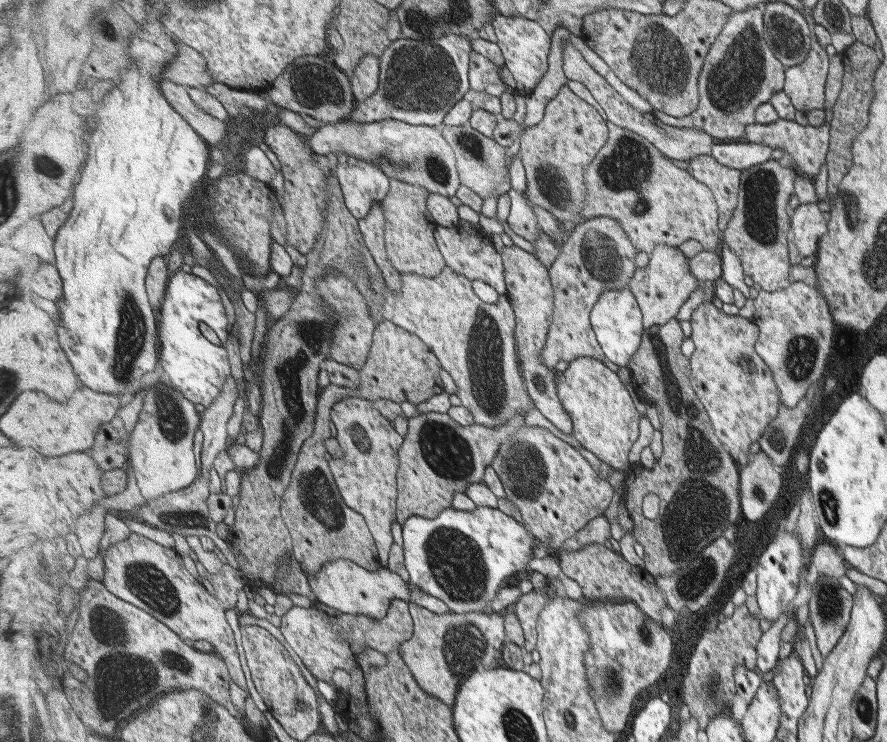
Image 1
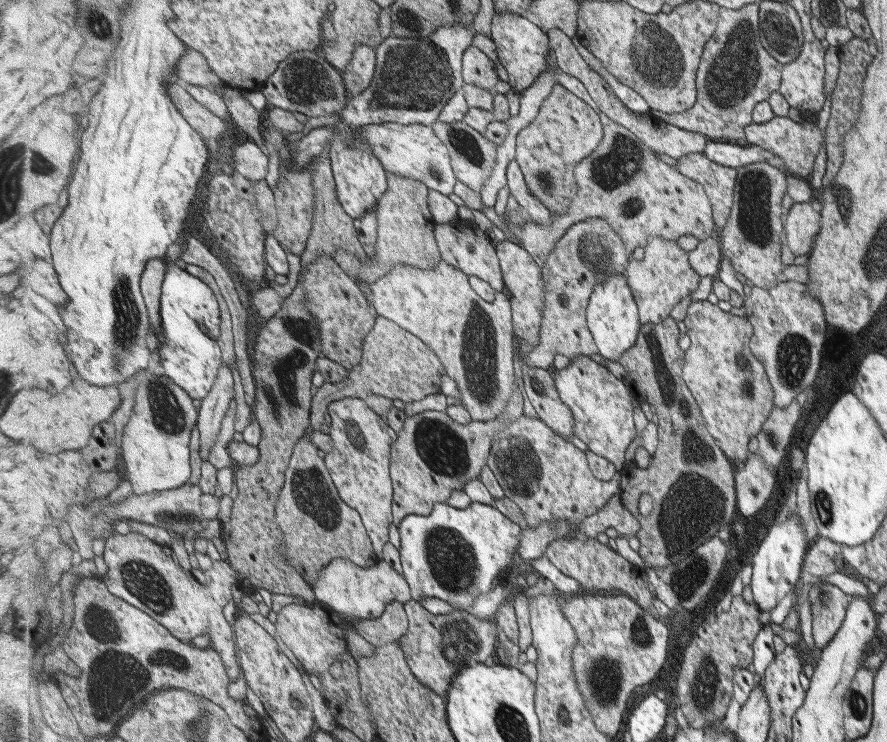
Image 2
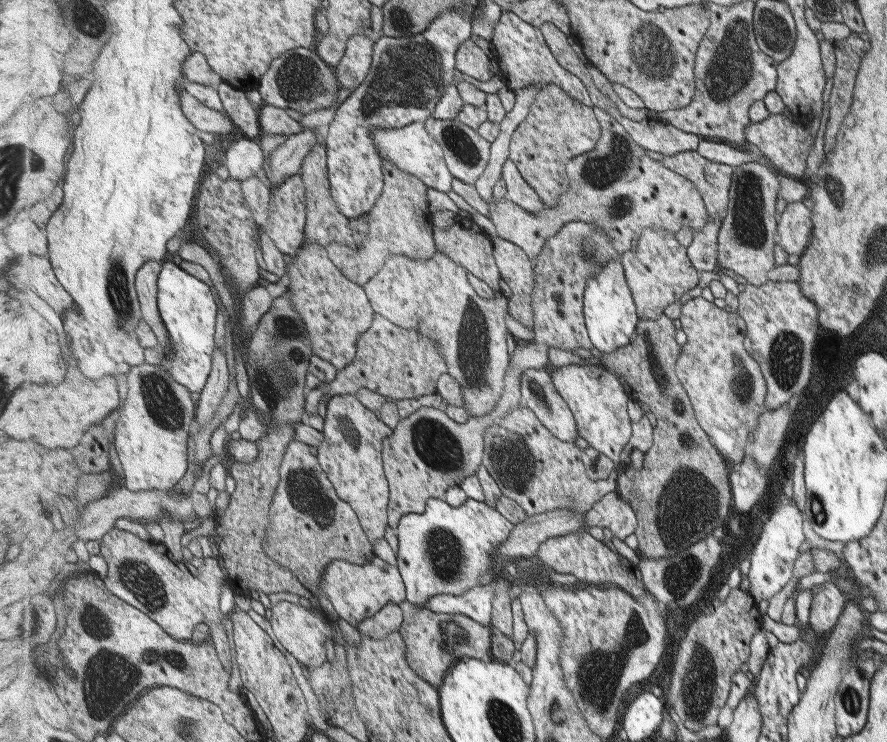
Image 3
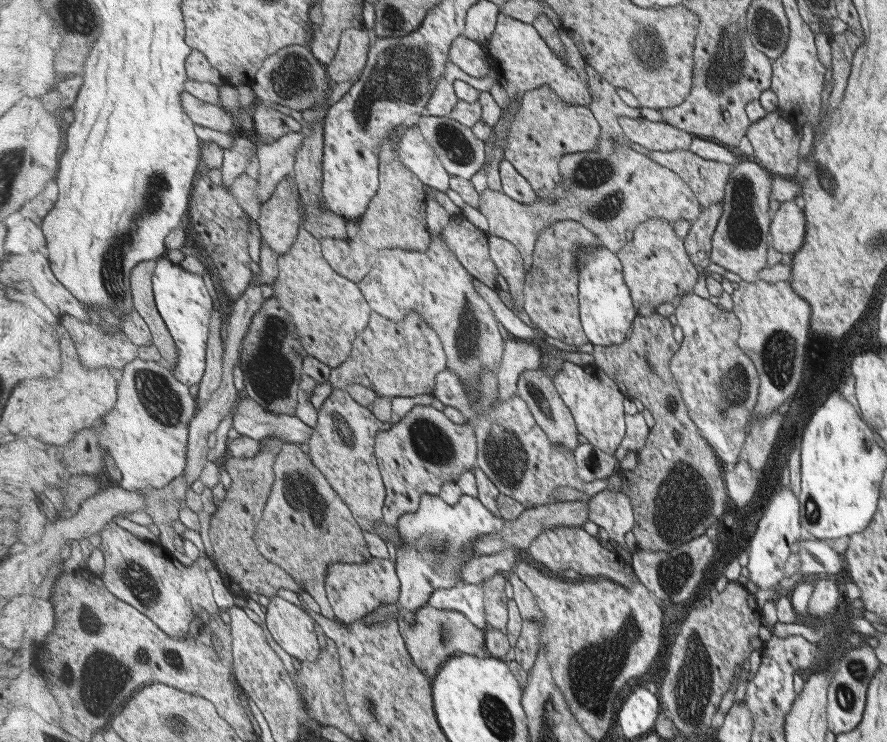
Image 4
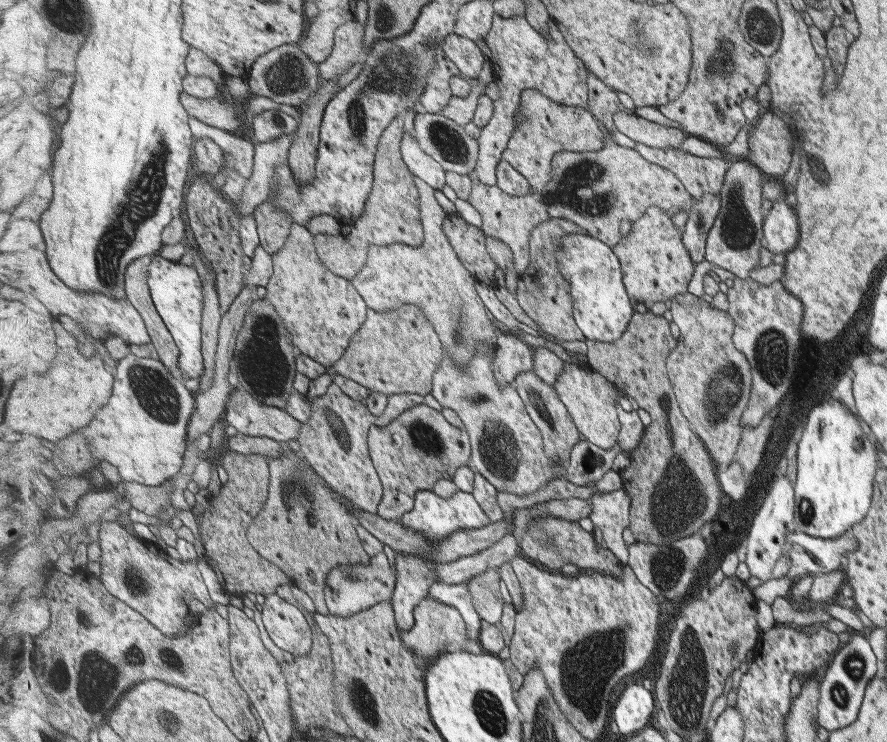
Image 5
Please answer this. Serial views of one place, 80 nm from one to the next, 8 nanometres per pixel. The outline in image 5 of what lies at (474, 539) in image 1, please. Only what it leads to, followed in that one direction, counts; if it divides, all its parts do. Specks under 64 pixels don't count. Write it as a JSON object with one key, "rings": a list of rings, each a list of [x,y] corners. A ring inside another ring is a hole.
{"rings":[[[421,490],[416,494],[415,508],[405,513],[399,521],[407,528],[422,532],[425,538],[433,542],[444,540],[458,530],[484,528],[492,523],[491,517],[483,510],[475,495],[463,490],[456,492],[451,498],[443,498],[435,494],[435,491]],[[395,553],[396,585],[390,607],[395,609],[399,630],[415,626],[415,607],[430,596],[431,587],[438,582],[434,566],[438,562],[413,554]]]}

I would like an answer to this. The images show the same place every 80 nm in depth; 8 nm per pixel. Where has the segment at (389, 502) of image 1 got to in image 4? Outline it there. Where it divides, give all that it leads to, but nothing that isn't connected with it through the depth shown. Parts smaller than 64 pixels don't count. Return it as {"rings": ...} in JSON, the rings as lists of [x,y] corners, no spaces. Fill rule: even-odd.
{"rings":[[[335,388],[331,390],[331,393],[324,399],[319,410],[316,411],[316,424],[313,427],[313,437],[311,441],[307,443],[309,447],[309,455],[313,459],[315,466],[323,472],[323,475],[329,480],[331,486],[338,491],[343,500],[350,506],[350,509],[354,513],[354,517],[357,522],[362,526],[362,529],[367,532],[376,532],[376,526],[378,522],[384,521],[384,506],[387,498],[386,484],[379,468],[379,461],[375,450],[375,439],[377,439],[377,433],[379,431],[389,431],[392,426],[387,426],[385,422],[377,419],[377,416],[370,410],[370,406],[362,406],[357,403],[351,396],[350,390]],[[333,412],[337,413],[344,419],[348,425],[349,430],[353,436],[353,446],[347,447],[347,444],[341,440],[339,436],[339,429],[336,426],[335,418],[333,418]]]}

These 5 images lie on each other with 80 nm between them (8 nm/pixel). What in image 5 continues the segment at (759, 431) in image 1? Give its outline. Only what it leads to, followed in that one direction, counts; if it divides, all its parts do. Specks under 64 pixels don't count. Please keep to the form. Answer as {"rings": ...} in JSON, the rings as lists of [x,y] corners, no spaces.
{"rings":[[[690,293],[679,294],[672,300],[668,317],[675,321],[681,328],[681,336],[677,338],[677,346],[669,352],[665,360],[665,370],[669,383],[675,388],[677,405],[686,416],[691,432],[704,444],[718,464],[717,470],[723,471],[733,460],[735,446],[741,436],[739,424],[742,412],[749,401],[750,386],[752,381],[751,369],[748,360],[739,352],[732,343],[732,333],[735,329],[734,320],[728,312],[713,308],[705,300]]]}

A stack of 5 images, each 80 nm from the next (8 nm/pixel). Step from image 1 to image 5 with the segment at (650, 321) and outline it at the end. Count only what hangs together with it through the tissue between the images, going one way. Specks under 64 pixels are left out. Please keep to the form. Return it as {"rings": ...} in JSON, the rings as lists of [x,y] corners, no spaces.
{"rings":[[[652,206],[641,219],[632,224],[632,231],[614,246],[620,258],[624,282],[636,309],[650,310],[655,302],[665,302],[687,293],[694,264],[685,246],[682,232],[671,217],[657,206]]]}

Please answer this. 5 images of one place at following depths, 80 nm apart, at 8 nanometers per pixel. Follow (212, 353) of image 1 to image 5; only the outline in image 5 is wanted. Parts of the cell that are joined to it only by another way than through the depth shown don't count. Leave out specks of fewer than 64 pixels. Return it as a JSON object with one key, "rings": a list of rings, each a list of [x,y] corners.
{"rings":[[[159,255],[152,258],[148,283],[152,297],[160,315],[174,336],[180,348],[179,364],[184,378],[201,378],[204,374],[204,354],[202,351],[202,320],[204,308],[204,283],[193,266],[167,260]]]}

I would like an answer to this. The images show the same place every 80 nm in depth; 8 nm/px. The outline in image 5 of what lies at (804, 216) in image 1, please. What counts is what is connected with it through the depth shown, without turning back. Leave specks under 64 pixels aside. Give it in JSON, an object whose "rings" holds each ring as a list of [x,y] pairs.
{"rings":[[[777,200],[763,218],[763,247],[774,255],[789,252],[798,239],[795,210],[785,200]]]}

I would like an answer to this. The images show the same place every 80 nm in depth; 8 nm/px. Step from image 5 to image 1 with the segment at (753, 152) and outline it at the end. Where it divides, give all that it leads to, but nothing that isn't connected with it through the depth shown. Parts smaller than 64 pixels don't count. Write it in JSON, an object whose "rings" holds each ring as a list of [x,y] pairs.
{"rings":[[[778,118],[775,122],[769,124],[753,123],[745,126],[745,139],[752,143],[759,143],[770,146],[773,149],[779,148],[792,156],[792,166],[794,170],[802,175],[814,178],[819,172],[821,164],[826,159],[829,140],[829,123],[821,127],[801,126],[793,120],[783,120]]]}

